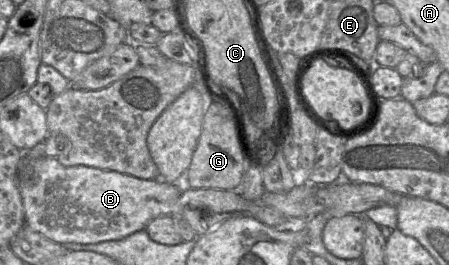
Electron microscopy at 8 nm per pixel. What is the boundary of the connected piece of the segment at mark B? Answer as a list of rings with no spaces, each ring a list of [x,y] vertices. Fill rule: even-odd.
[[[24,154],[16,172],[24,210],[25,226],[60,244],[93,244],[120,240],[135,232],[145,230],[155,218],[180,216],[180,196],[184,189],[183,179],[178,183],[167,183],[159,179],[140,179],[117,171],[103,170],[85,165],[63,166],[56,158],[43,156],[31,158]]]

